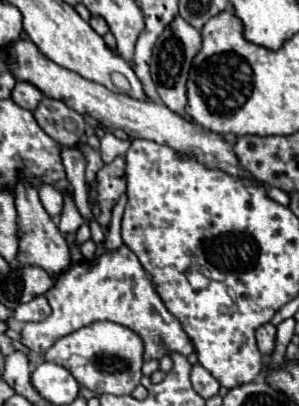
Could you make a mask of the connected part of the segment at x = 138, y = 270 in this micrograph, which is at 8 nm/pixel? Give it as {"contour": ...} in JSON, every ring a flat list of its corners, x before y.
{"contour":[[126,245,114,253,104,253,96,261,72,265,56,277,56,285,50,293,46,293,46,299,52,307,50,317,38,323,26,323,22,329,22,343,42,355,58,339,96,321,112,321,140,335,144,341,144,361,160,359,168,353,168,349,182,355,190,355,194,351,194,345,184,333,180,321,164,307,138,257,130,253]]}

